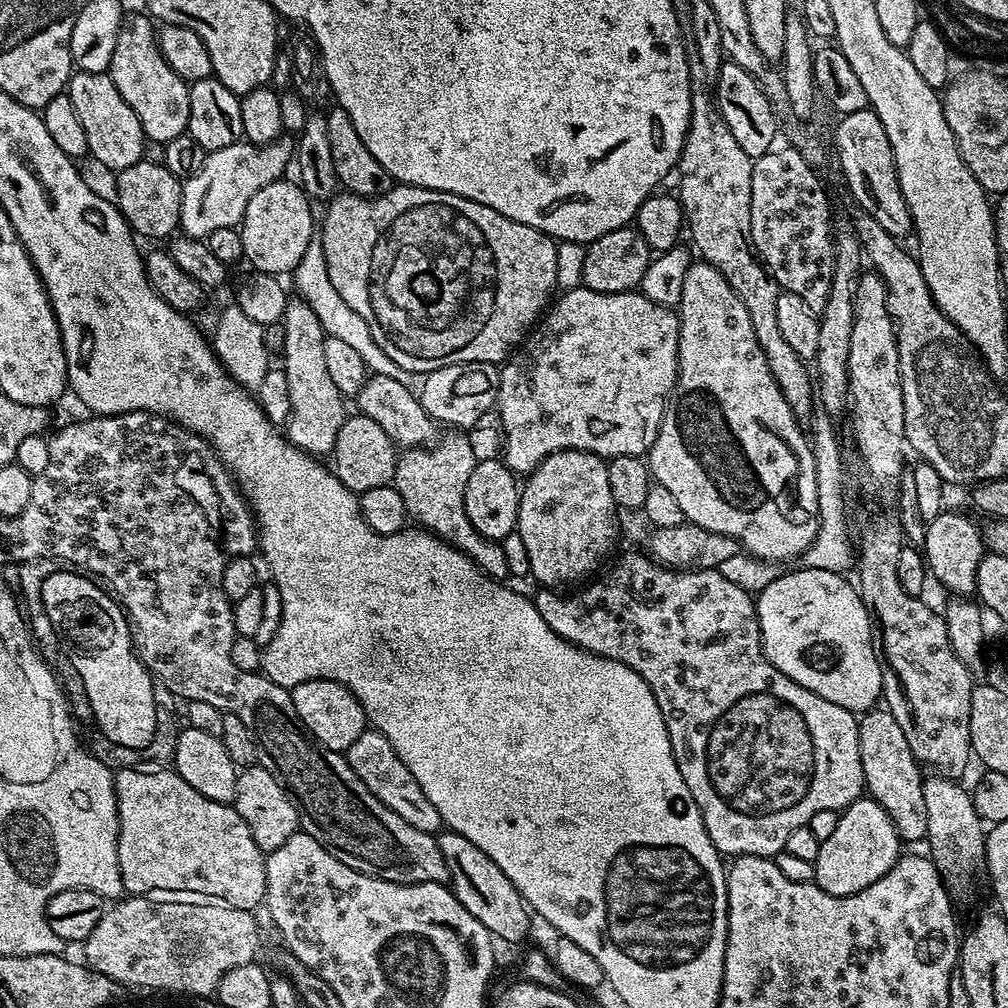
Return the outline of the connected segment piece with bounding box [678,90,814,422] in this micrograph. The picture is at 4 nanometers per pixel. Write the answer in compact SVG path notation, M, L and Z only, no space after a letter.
M700 90L692 93L692 113L690 114L690 126L688 127L688 137L684 143L684 149L680 155L678 172L680 176L680 192L678 199L681 208L684 209L684 218L687 231L692 231L691 247L704 255L704 264L712 264L726 282L742 298L742 306L746 306L746 314L750 314L750 322L754 322L754 334L758 338L758 346L766 354L766 362L770 366L770 374L778 382L782 394L788 402L790 408L794 410L796 419L801 422L808 422L812 419L814 411L814 376L809 365L798 354L794 354L794 349L787 344L786 338L782 338L782 329L778 327L778 298L782 291L781 285L775 278L764 269L764 265L759 259L752 260L728 260L732 252L748 252L752 246L750 238L750 178L752 177L753 157L749 156L748 150L738 146L734 142L734 134L726 126L726 122L720 117L720 109L716 107L713 97L708 96Z

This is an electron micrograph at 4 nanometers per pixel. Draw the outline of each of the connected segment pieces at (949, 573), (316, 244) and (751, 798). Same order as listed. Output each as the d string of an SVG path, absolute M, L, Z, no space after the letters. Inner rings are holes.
M945 510L938 514L938 518L927 521L924 529L924 543L922 551L928 570L933 581L937 580L944 588L949 588L949 593L965 598L971 597L976 590L976 575L980 560L986 554L986 540L982 535L982 528L975 524L968 516L963 516L960 512Z
M314 234L310 238L310 246L306 246L306 254L302 254L290 279L296 283L295 295L301 300L308 301L310 310L318 314L318 322L322 322L325 337L339 338L340 341L346 342L346 346L350 346L350 350L357 351L366 362L369 373L394 378L394 382L402 382L406 385L413 383L413 373L398 366L398 362L394 362L394 358L390 358L390 354L386 354L386 350L382 350L378 342L374 342L374 334L370 334L370 326L366 326L366 321L355 310L350 310L350 306L346 306L346 301L338 295L338 290L334 290L334 286L330 283L330 270L326 270L326 254L319 235Z
M647 555L628 556L621 564L616 564L608 573L605 571L599 578L593 579L583 589L581 596L568 594L563 600L559 591L541 587L540 593L534 596L538 614L542 614L546 626L554 630L562 639L585 648L596 656L605 656L617 660L633 668L650 686L654 698L658 702L658 710L662 710L662 718L666 722L666 730L670 734L670 746L674 750L674 762L678 762L678 771L682 773L682 782L694 794L694 802L698 802L702 822L706 822L706 834L710 834L710 842L719 850L721 857L766 856L774 858L785 851L788 840L805 827L807 820L815 818L819 812L843 810L854 801L861 799L864 787L864 771L858 746L857 713L846 710L842 706L834 706L834 702L826 702L826 698L818 698L818 694L807 692L798 682L786 678L782 670L775 668L764 656L764 643L760 641L760 627L756 617L756 602L753 593L747 592L729 579L724 578L717 569L698 569L696 571L677 571L664 567ZM804 747L812 747L812 777L804 788Z

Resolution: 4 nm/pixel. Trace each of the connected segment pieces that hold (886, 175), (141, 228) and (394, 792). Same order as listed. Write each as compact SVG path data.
M871 107L863 108L862 110L854 110L853 112L845 112L839 117L840 121L836 124L836 152L834 148L834 156L840 159L840 168L844 171L844 180L848 183L848 188L852 191L852 196L856 199L855 203L859 207L864 208L866 211L875 213L877 211L876 204L880 204L884 200L884 192L893 192L893 194L899 193L900 183L896 180L896 163L892 157L892 147L890 146L890 138L886 138L886 130L882 126L882 122L878 118L878 114L873 112Z
M140 160L134 166L123 168L115 179L114 203L137 237L149 236L152 240L160 240L163 236L171 237L179 229L182 182L174 174L170 174L170 170L166 170L163 164Z
M365 730L354 741L354 746L348 748L346 755L354 774L358 774L358 778L362 778L362 782L366 782L368 789L386 806L390 806L390 810L394 810L394 814L398 814L398 818L402 818L402 822L410 822L410 826L414 826L414 830L433 834L441 831L442 821L434 802L430 802L430 798L426 798L426 793L423 792L422 786L418 786L414 774L410 774L410 770L406 770L402 758L398 758L398 754L394 754L394 746L390 746L390 742L382 733Z

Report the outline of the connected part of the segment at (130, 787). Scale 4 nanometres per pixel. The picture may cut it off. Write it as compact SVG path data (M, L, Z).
M124 768L115 773L114 779L120 819L118 866L125 893L195 894L247 912L265 903L266 854L254 840L250 826L246 826L235 806L214 802L198 794L198 790L194 790L194 786L190 786L190 782L183 780L174 770L139 772L136 768Z

